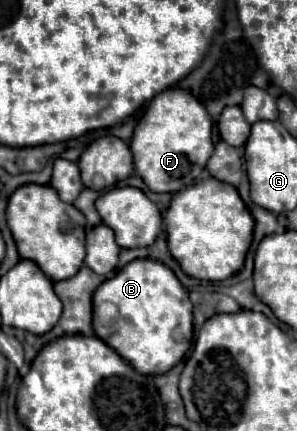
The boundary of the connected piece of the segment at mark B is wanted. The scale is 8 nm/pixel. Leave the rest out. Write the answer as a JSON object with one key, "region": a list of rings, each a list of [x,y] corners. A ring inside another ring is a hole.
{"region":[[[134,259],[96,289],[92,325],[96,335],[134,369],[146,375],[160,375],[170,371],[192,347],[193,305],[188,299],[188,291],[184,291],[172,269],[168,269],[160,261]],[[106,301],[118,307],[118,321],[108,327],[102,325],[98,313],[98,307]]]}

